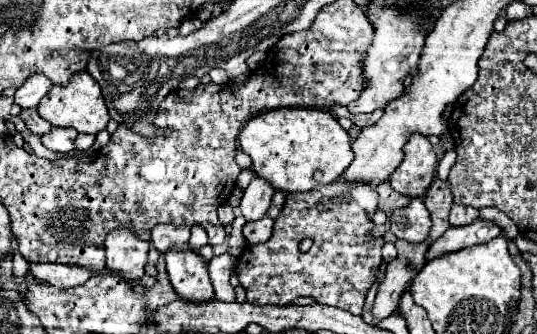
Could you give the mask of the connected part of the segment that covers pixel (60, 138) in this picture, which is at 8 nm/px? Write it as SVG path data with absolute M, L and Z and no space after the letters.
M51 129L47 135L41 137L41 141L47 149L59 151L59 153L73 151L75 139L77 139L77 131L69 131L69 129Z

